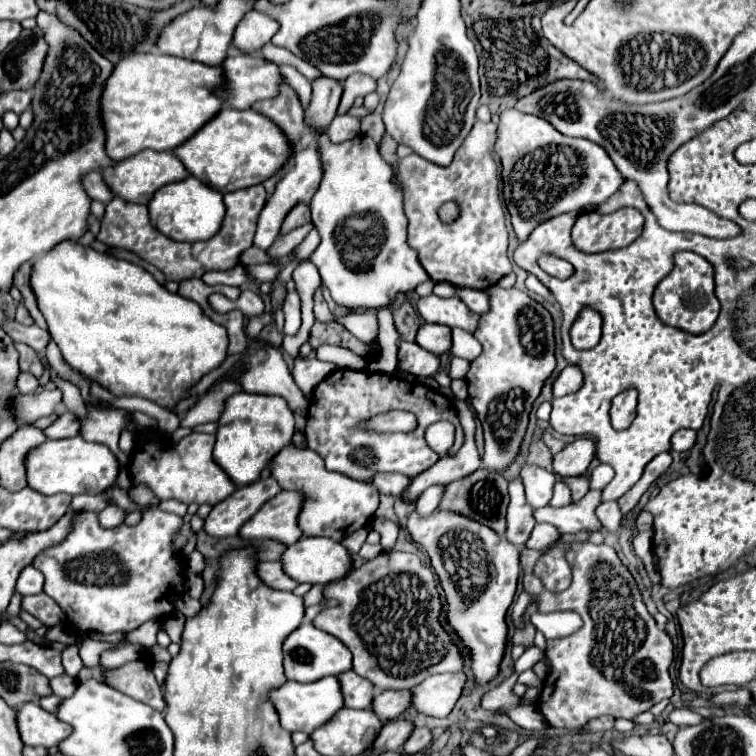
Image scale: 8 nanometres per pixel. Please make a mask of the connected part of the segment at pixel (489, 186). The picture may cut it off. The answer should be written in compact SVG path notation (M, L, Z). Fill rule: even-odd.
M476 122L464 144L458 148L450 166L434 166L418 154L410 154L400 160L400 182L404 192L404 210L408 216L408 244L418 252L418 260L434 282L450 282L456 288L476 288L488 290L500 278L512 272L512 264L506 256L508 248L508 232L504 222L504 208L500 200L500 172L498 164L492 156L496 142L496 124L494 122ZM444 202L456 202L460 214L454 222L444 224L438 220L438 208Z

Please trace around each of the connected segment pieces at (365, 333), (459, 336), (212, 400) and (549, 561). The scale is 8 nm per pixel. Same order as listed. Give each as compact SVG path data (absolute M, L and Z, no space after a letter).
M346 314L334 316L334 322L344 324L356 338L372 342L378 336L378 322L376 314Z
M452 328L452 348L450 348L452 356L458 356L458 358L464 358L468 362L472 362L480 352L480 342L466 330L462 328Z
M222 382L218 386L212 386L210 392L204 394L200 398L200 402L186 412L186 416L180 420L180 426L194 428L194 426L204 424L204 422L216 422L222 408L224 408L224 400L228 396L232 396L234 392L240 392L240 390L242 388L234 382Z
M558 546L550 548L544 558L534 566L534 576L538 576L548 592L564 592L572 582L572 568L566 560L566 552Z

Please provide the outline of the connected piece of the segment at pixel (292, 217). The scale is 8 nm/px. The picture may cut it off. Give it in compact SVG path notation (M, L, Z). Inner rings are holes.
M298 204L298 206L292 208L292 212L286 216L280 234L284 236L284 234L288 234L290 230L294 230L294 228L306 224L306 222L310 222L310 208L308 208L306 204Z

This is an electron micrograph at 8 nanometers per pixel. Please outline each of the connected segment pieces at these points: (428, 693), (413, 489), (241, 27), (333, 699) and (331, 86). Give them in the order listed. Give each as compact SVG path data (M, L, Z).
M446 672L428 676L414 688L414 708L422 714L444 718L452 712L466 684L464 672Z
M456 400L456 412L464 430L464 448L460 448L454 456L442 456L430 470L418 474L410 488L408 488L408 500L414 504L414 500L420 498L420 494L432 486L432 484L450 484L458 478L468 476L472 470L480 468L480 456L474 444L474 430L476 430L476 422L474 422L474 414L468 406L468 402L464 400Z
M252 10L236 26L232 46L244 54L258 52L258 50L262 50L264 44L268 44L272 40L272 36L278 32L278 28L280 28L280 24L276 18L272 18L266 12Z
M326 676L324 680L316 680L310 684L286 682L284 686L280 686L280 690L272 690L270 698L276 704L282 728L286 728L290 732L300 730L300 732L312 734L316 728L330 722L338 710L344 708L344 696L342 696L340 682L336 676Z
M326 76L312 80L312 108L308 110L306 124L316 132L320 128L326 130L336 116L340 96L342 96L342 82Z

